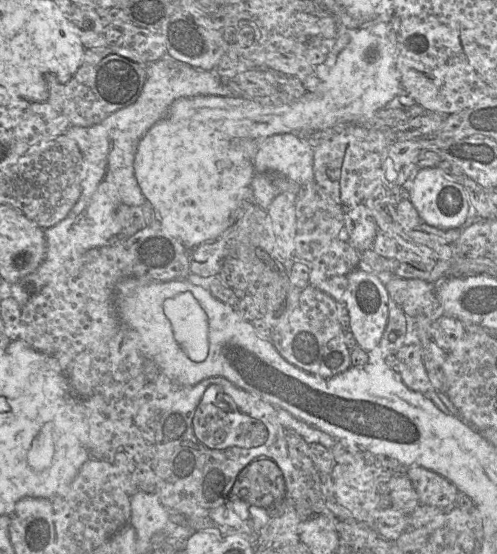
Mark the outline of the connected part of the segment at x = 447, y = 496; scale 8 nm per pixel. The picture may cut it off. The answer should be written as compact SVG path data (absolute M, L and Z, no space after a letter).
M420 466L405 469L417 493L420 505L448 510L455 505L457 487L444 477L438 476Z

